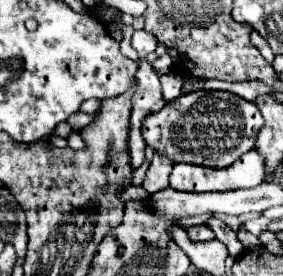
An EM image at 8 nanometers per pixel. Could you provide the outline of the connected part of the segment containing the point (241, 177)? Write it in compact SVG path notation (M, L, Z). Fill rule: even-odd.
M250 150L228 168L206 168L196 164L174 164L170 188L184 192L220 192L254 188L264 180L264 158Z

